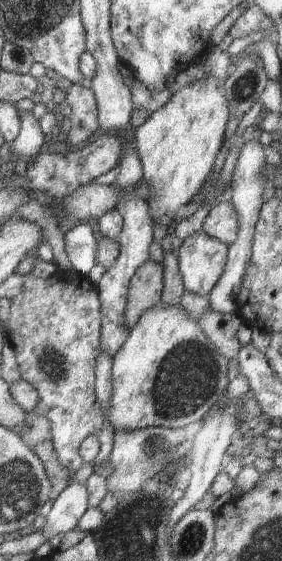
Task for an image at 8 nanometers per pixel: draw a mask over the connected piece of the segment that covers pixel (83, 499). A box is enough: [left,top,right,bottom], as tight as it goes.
[39,481,88,540]

